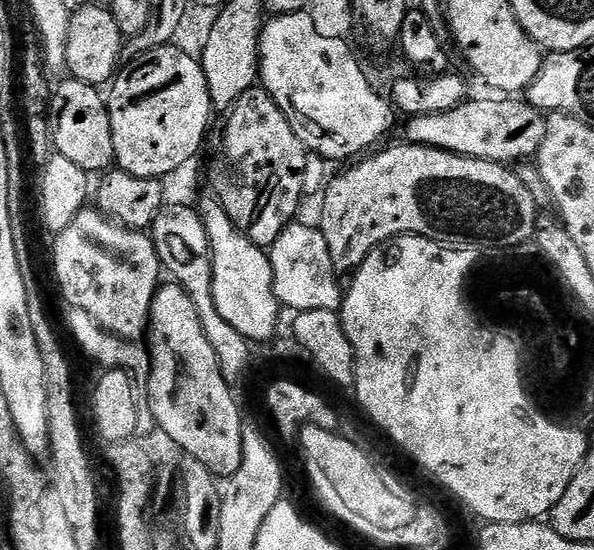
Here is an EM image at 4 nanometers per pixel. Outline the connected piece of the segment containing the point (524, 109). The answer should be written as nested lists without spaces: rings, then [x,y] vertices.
[[[515,96],[502,100],[495,98],[468,100],[449,112],[407,118],[403,126],[403,134],[407,137],[404,139],[412,146],[432,146],[477,160],[517,164],[534,159],[541,148],[541,140],[545,138],[547,118],[544,111]]]

